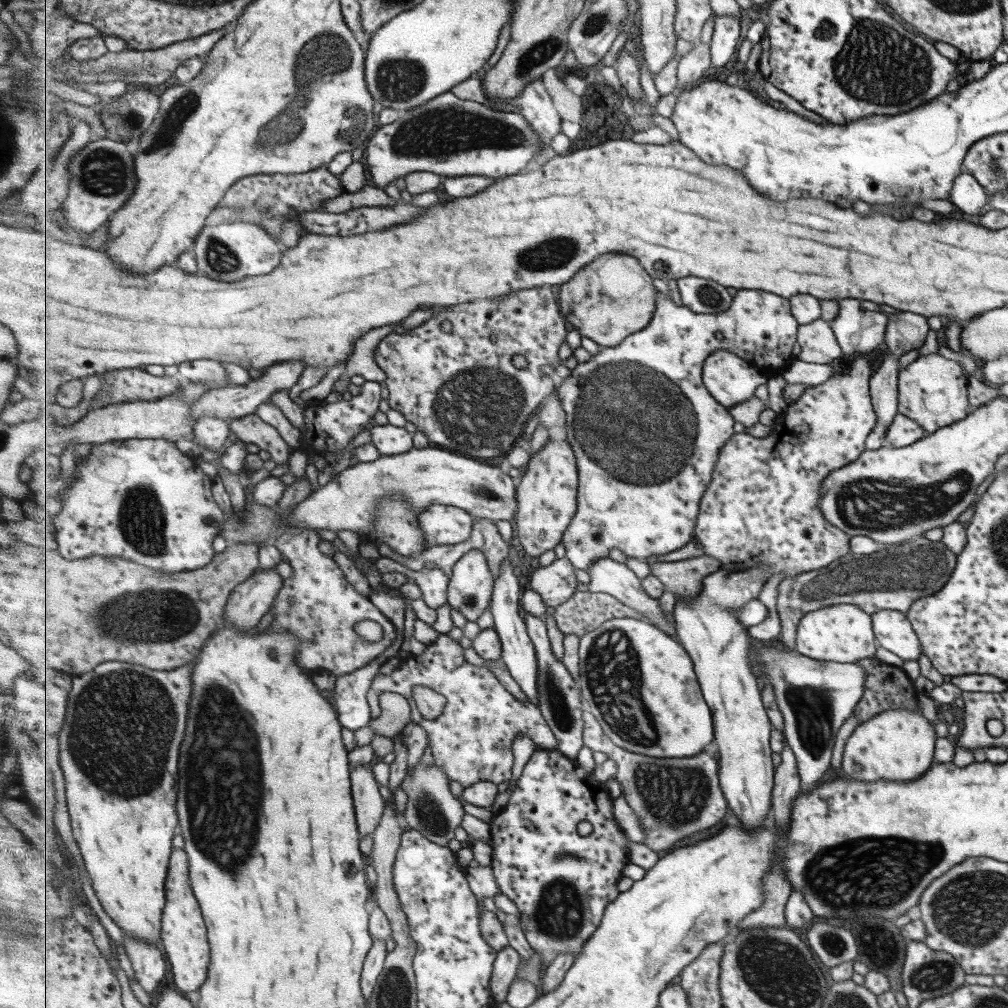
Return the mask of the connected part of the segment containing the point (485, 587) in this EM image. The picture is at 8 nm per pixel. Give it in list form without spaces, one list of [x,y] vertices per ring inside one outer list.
[[[478,549],[470,551],[455,564],[448,603],[468,621],[477,621],[487,608],[491,608],[494,582],[486,554]]]

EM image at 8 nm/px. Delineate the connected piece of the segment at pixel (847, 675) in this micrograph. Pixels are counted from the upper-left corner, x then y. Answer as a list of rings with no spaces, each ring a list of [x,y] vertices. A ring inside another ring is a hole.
[[[763,646],[758,653],[759,668],[763,673],[759,674],[762,683],[771,682],[777,694],[779,708],[785,716],[785,739],[793,748],[799,762],[799,774],[801,774],[801,788],[805,794],[809,794],[815,784],[823,778],[823,774],[829,768],[833,738],[837,728],[843,724],[843,720],[851,714],[851,710],[858,706],[866,687],[867,674],[861,665],[856,663],[833,663],[823,660],[814,660],[803,656],[800,652],[785,651],[781,646]]]

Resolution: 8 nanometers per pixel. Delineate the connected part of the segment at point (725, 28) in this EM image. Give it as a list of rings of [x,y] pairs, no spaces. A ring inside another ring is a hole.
[[[735,15],[715,16],[710,49],[713,67],[723,67],[731,62],[741,43],[741,24],[745,19]]]

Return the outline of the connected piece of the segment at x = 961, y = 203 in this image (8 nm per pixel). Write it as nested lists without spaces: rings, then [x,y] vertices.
[[[961,170],[959,176],[952,181],[948,200],[965,214],[979,214],[979,209],[987,202],[983,188],[973,176]]]

